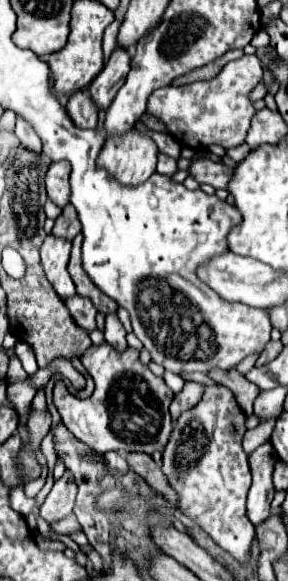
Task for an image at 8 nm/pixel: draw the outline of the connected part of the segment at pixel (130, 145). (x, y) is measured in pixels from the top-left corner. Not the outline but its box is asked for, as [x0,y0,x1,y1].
[98,128,158,186]

